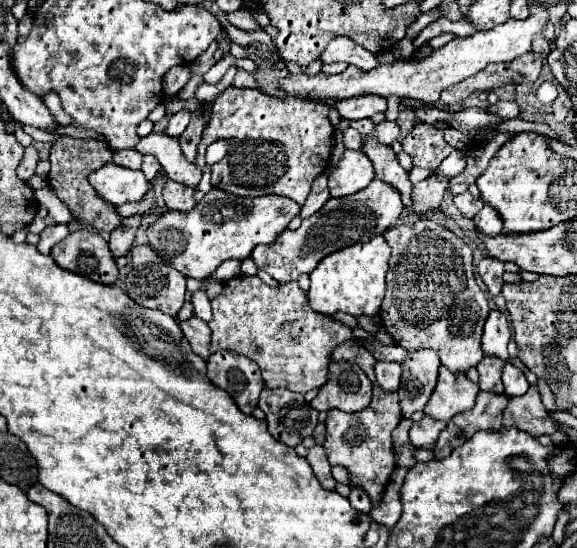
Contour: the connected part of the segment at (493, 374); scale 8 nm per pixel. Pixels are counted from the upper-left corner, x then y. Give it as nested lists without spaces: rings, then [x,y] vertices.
[[[482,358],[482,362],[476,366],[480,374],[480,390],[488,390],[494,394],[504,394],[504,386],[500,380],[502,366],[506,362],[500,358]]]

